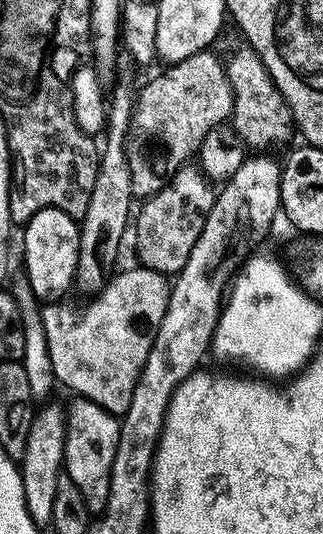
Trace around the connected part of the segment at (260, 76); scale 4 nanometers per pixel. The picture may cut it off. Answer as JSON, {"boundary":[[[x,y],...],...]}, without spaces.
{"boundary":[[[241,46],[241,49],[227,60],[229,81],[233,87],[233,114],[231,125],[241,136],[246,149],[273,150],[285,144],[295,136],[293,112],[283,98],[281,89],[275,86],[271,74],[263,66],[259,54],[253,48]]]}

